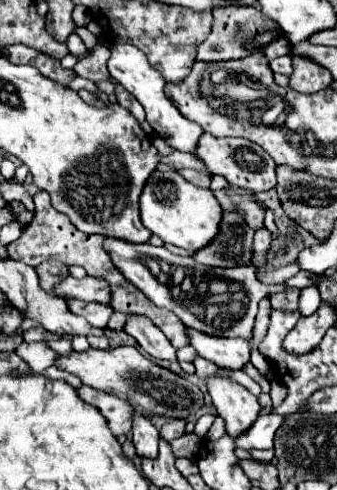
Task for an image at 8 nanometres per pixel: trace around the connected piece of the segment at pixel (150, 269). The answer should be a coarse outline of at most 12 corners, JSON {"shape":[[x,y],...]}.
{"shape":[[106,238],[116,268],[188,328],[252,338],[280,292],[254,266],[214,268]]}

